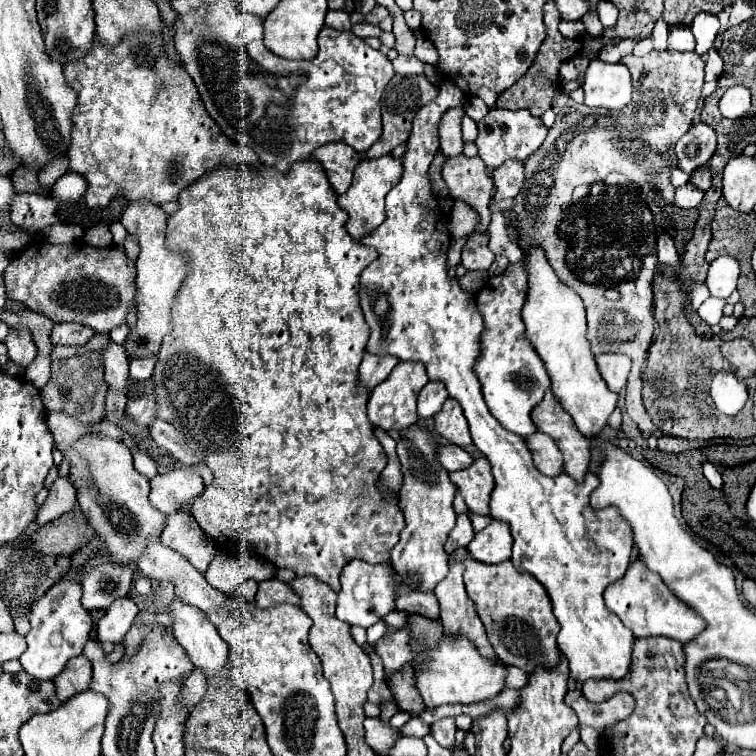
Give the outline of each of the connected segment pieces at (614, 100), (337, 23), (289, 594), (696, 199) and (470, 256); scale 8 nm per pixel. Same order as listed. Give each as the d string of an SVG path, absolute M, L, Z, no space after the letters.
M592 59L582 89L584 103L588 107L622 109L632 97L630 71L622 63L604 63L600 59Z
M330 9L330 11L326 13L325 25L339 31L349 31L352 28L352 23L350 23L350 15L348 15L346 11L342 11L342 9L338 9L338 11Z
M270 579L270 581L262 581L258 585L256 603L260 607L270 607L272 603L292 603L292 605L298 605L300 603L300 595L296 595L294 589L288 583L282 583L278 579Z
M686 183L682 187L676 187L676 201L674 205L676 207L682 207L682 209L694 209L700 205L704 193L700 189L696 189L696 185L692 183Z
M472 233L468 235L466 245L462 247L462 265L468 271L488 271L494 263L494 253L490 249L488 233Z

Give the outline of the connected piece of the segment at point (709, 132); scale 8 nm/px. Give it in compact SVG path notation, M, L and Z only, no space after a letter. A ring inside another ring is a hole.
M698 123L692 125L674 147L678 157L678 167L686 173L692 173L696 167L706 165L716 151L716 133L710 125Z

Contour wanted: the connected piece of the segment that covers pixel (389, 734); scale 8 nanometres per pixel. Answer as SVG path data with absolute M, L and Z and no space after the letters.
M366 719L366 743L378 751L378 755L384 755L382 751L388 751L394 741L398 739L398 729L392 729L388 723L380 723L380 719Z

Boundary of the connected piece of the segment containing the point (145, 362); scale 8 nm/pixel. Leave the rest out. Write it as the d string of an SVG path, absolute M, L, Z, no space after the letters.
M156 357L152 359L132 359L130 361L130 377L136 381L148 381L154 371Z

